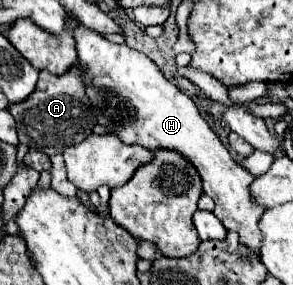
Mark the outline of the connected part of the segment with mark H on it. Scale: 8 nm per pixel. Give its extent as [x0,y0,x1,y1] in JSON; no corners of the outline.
[73,22,263,250]

